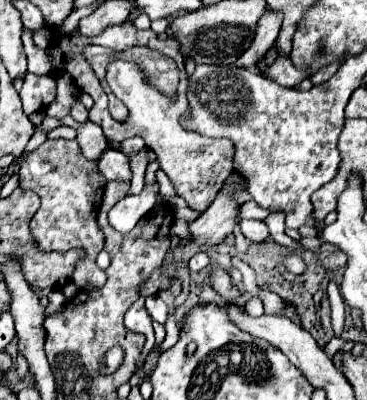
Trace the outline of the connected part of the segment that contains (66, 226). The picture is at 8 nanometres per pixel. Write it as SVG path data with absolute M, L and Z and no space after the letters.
M47 140L45 146L39 146L37 150L27 154L27 160L19 170L19 186L37 192L37 196L41 198L41 206L29 224L39 248L47 252L67 252L71 248L85 250L87 256L77 262L72 282L79 290L85 288L87 282L91 282L93 286L103 284L105 272L97 268L95 258L105 246L105 234L97 224L105 178L101 176L97 162L89 162L81 154L81 148L75 144L75 140Z

